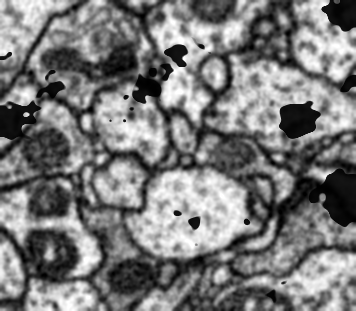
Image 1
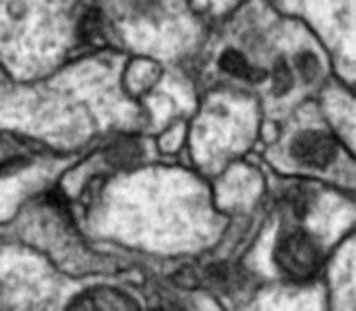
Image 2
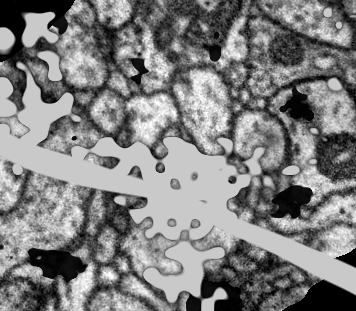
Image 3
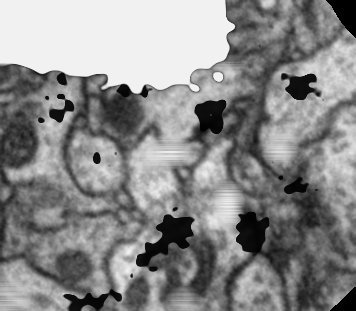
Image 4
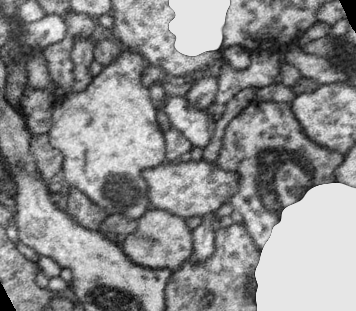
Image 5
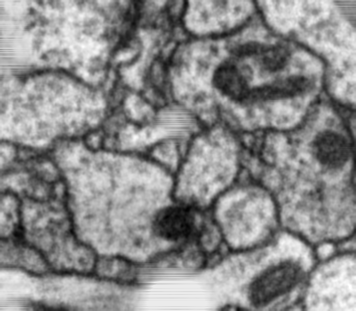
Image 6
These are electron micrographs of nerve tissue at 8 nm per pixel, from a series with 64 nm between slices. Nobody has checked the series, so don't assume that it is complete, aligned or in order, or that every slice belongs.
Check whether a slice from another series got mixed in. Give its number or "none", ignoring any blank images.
none

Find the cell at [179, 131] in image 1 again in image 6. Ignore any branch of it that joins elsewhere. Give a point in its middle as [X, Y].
[166, 155]

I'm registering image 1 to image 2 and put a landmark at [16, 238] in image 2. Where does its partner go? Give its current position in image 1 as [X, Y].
[339, 238]

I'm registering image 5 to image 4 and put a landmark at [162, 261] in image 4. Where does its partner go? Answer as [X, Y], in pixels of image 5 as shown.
[276, 198]

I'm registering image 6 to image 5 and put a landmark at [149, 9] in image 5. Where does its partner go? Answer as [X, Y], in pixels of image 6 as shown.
[36, 111]

